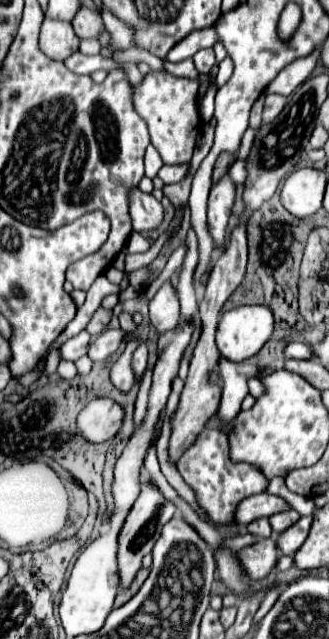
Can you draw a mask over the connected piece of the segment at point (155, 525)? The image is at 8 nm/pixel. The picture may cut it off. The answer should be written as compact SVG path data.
M149 479L149 481L143 481L141 485L141 495L139 499L135 501L133 509L129 511L127 515L127 521L121 529L121 535L119 535L119 553L117 553L117 563L119 563L119 573L121 573L121 587L129 587L129 583L133 581L133 577L137 575L137 571L141 569L141 559L151 553L159 533L161 533L161 527L175 515L175 505L173 501L167 501L161 491L157 489L157 485Z

